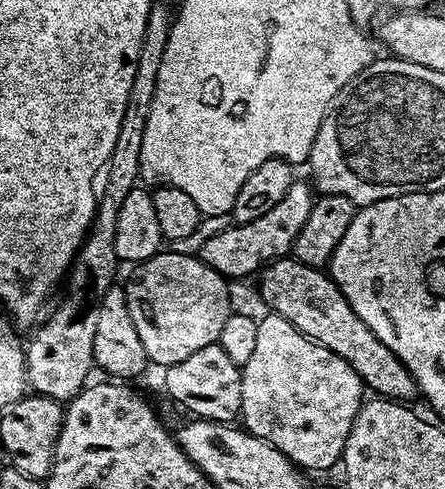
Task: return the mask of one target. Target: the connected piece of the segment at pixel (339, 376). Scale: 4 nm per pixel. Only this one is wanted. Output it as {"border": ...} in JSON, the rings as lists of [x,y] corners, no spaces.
{"border":[[[265,314],[258,319],[257,325],[259,334],[255,338],[255,350],[250,360],[240,365],[240,419],[243,427],[251,435],[271,442],[271,446],[275,446],[275,450],[282,452],[298,469],[310,468],[313,472],[321,472],[344,457],[351,426],[367,396],[365,384],[359,374],[339,358],[339,354],[303,335],[298,328],[291,326],[291,322],[287,322],[287,318]]]}

